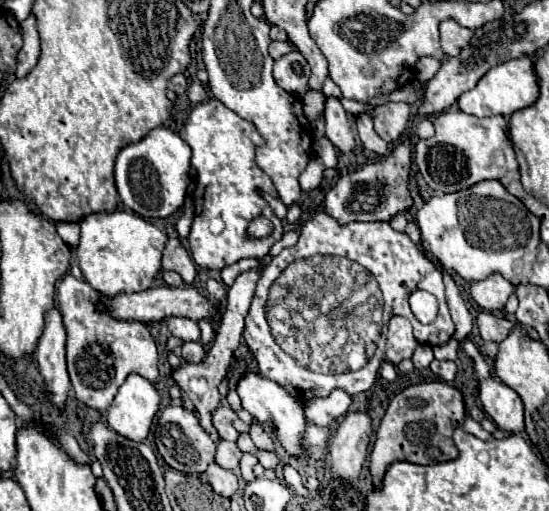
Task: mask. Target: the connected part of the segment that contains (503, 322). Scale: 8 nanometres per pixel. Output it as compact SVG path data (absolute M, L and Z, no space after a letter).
M483 310L483 312L477 314L477 326L479 326L479 332L481 332L483 340L501 342L511 332L513 322L509 318L499 318L493 312Z

